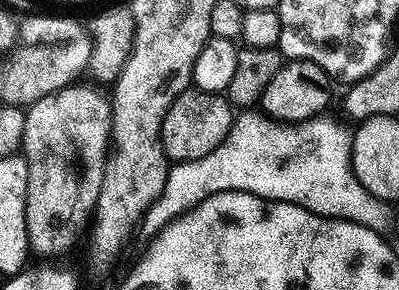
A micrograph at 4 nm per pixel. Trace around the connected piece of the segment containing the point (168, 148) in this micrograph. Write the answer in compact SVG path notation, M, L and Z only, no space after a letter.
M190 89L177 95L163 117L161 144L165 156L173 163L195 161L199 157L207 157L211 149L215 149L227 137L235 118L234 108L224 94L216 95Z

